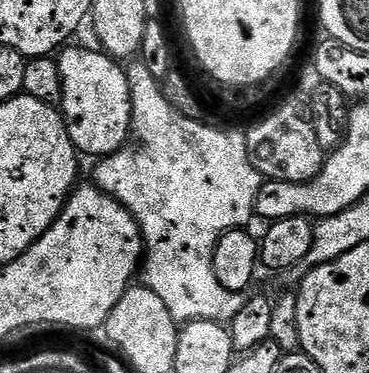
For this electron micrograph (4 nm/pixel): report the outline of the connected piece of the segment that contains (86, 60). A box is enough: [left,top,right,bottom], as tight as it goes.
[57,47,132,156]

